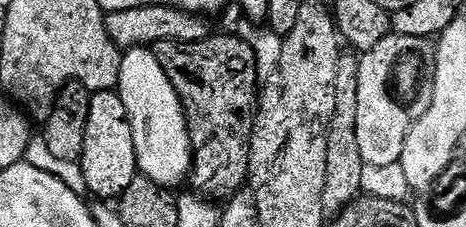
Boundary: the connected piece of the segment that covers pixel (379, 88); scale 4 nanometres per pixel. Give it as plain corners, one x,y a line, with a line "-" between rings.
382,41
382,50
386,56
380,56
380,50
372,46
372,50
361,53
358,62
358,93
356,94
356,143
360,145
360,158
372,166
392,166
402,159
406,135
410,133
412,116
407,109
394,108
390,100
386,100
386,84
384,76
378,76
378,66
390,64
390,42

